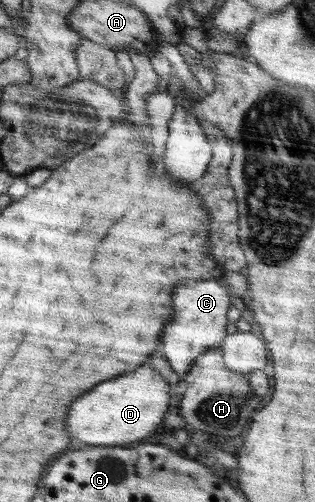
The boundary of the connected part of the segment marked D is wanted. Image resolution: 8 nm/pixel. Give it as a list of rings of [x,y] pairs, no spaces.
[[[138,367],[126,375],[118,375],[96,385],[92,391],[76,399],[68,413],[68,433],[73,443],[86,445],[126,446],[142,443],[159,427],[170,398],[170,386],[163,376],[154,373],[152,367]]]

